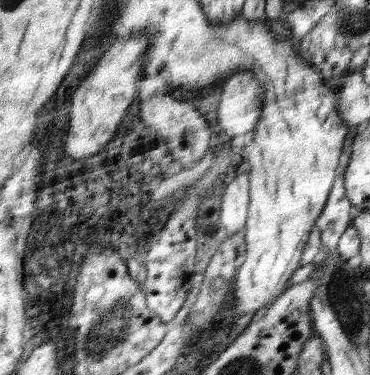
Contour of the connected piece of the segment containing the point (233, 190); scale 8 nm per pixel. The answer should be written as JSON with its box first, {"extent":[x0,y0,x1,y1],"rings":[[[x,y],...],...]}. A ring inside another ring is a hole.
{"extent":[221,172,251,236],"rings":[[[244,172],[227,185],[221,199],[221,225],[228,236],[238,233],[246,225],[250,200],[251,185],[248,172]]]}

